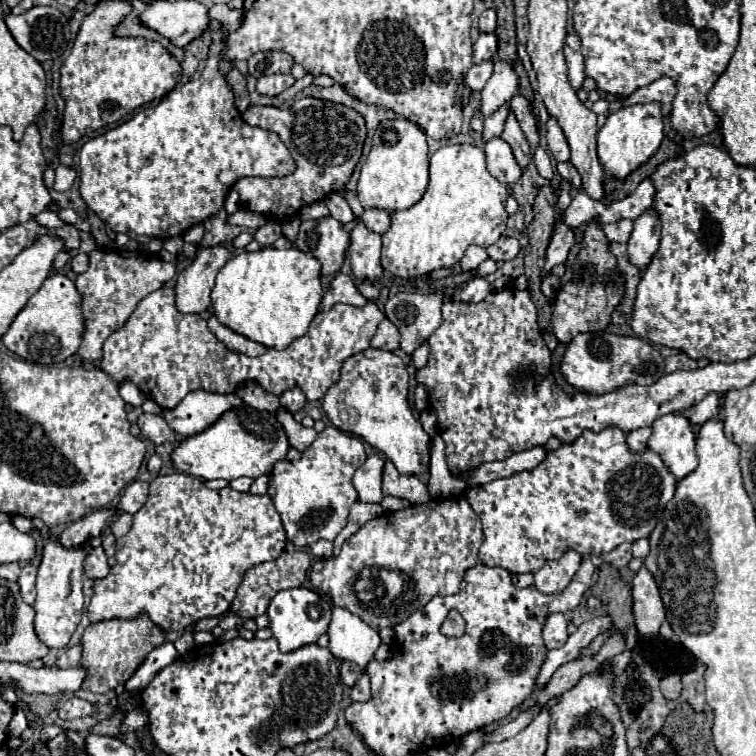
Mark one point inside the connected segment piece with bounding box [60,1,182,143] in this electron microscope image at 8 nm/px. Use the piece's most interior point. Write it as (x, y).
(105, 78)

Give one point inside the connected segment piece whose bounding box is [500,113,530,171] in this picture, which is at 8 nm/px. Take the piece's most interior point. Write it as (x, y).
(512, 134)

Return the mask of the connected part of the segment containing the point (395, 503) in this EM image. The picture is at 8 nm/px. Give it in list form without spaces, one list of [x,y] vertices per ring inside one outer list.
[[[384,497],[380,505],[384,507],[384,511],[388,511],[388,513],[394,513],[394,511],[406,509],[406,507],[408,507],[410,503],[408,503],[406,499],[396,499],[396,497]]]

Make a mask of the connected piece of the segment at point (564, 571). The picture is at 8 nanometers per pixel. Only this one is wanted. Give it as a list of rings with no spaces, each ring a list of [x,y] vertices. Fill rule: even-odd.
[[[566,551],[560,559],[548,561],[540,571],[534,573],[534,587],[542,593],[560,593],[564,591],[574,573],[580,567],[582,557],[576,551]]]

